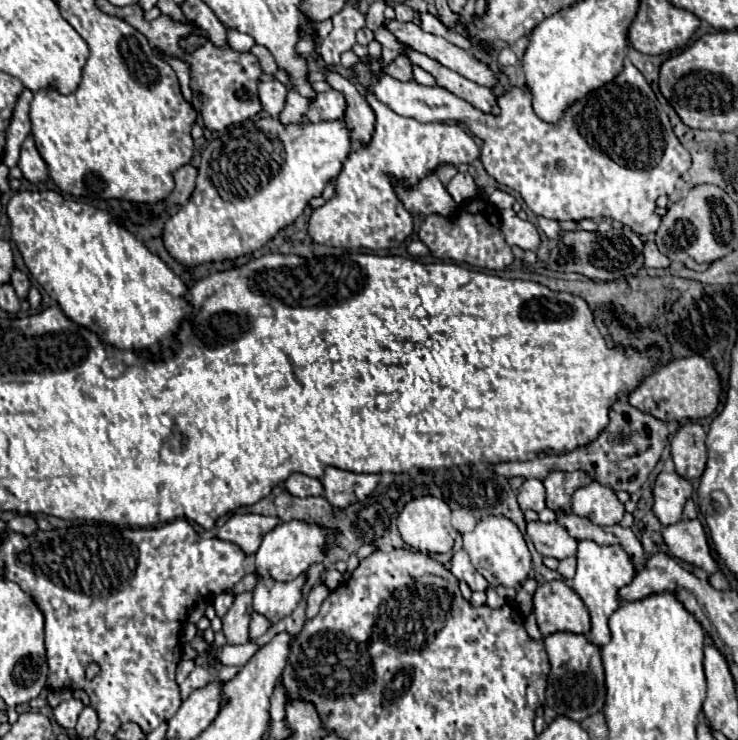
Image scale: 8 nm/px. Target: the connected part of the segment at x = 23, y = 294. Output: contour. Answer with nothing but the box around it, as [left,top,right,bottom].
[12,271,30,299]

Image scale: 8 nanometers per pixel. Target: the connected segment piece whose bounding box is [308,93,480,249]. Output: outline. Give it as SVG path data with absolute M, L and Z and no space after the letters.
M362 93L376 113L376 133L368 147L354 149L340 175L336 177L334 195L312 211L308 235L314 243L344 249L390 249L404 243L412 233L412 215L394 195L392 175L408 185L418 183L426 173L440 163L472 163L480 151L474 139L460 125L448 123L418 123L394 113L370 93Z

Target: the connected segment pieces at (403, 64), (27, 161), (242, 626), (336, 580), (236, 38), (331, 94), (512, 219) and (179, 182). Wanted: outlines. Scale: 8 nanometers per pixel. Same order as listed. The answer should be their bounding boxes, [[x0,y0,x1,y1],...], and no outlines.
[[386,57,412,81],[18,135,48,185],[222,593,252,645],[325,569,344,591],[228,31,254,53],[306,89,346,121],[502,209,540,251],[170,165,198,205]]

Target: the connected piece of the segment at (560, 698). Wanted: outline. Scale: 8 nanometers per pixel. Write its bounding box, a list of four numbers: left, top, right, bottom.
[544,633,606,721]

